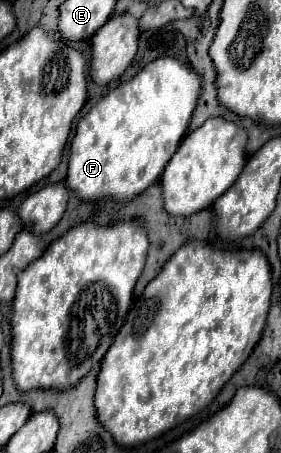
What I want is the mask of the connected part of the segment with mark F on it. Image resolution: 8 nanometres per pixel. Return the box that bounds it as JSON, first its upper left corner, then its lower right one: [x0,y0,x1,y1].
[66,57,200,201]

